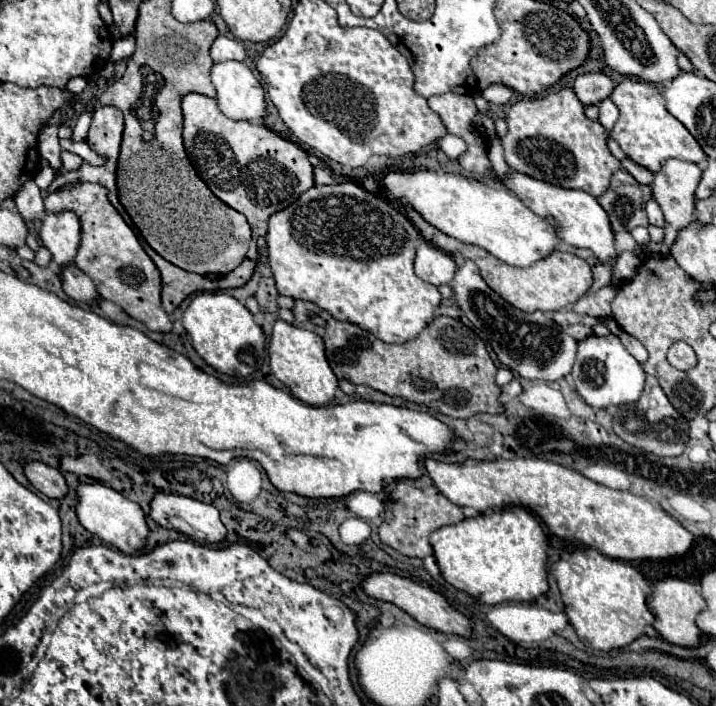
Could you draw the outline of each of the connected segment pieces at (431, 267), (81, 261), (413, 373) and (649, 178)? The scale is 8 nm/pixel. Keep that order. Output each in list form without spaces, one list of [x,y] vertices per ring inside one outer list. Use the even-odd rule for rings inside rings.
[[[424,241],[416,251],[414,271],[420,279],[432,283],[432,285],[444,285],[450,283],[456,271],[456,263],[452,255],[438,249],[436,245]]]
[[[82,183],[70,191],[50,193],[44,199],[44,205],[46,205],[46,213],[58,213],[66,209],[78,213],[82,223],[82,243],[74,263],[80,271],[84,271],[94,281],[100,297],[120,305],[130,317],[142,321],[150,331],[160,331],[160,333],[172,331],[172,321],[160,303],[160,291],[162,291],[160,271],[144,251],[132,227],[108,201],[106,187],[98,183]]]
[[[296,301],[292,313],[296,327],[310,329],[322,335],[326,343],[326,357],[338,379],[348,379],[354,385],[366,385],[392,397],[422,403],[450,417],[472,417],[482,411],[504,411],[504,405],[500,403],[500,387],[494,383],[498,369],[492,363],[484,341],[458,319],[436,317],[416,339],[404,345],[394,345],[374,339],[372,333],[360,329],[354,323],[342,323],[334,319],[330,313],[322,311],[310,301]],[[310,311],[320,313],[328,321],[328,325],[312,325],[308,321]],[[440,365],[454,369],[440,369]],[[464,373],[476,373],[476,379]]]
[[[622,159],[622,167],[638,181],[638,183],[644,183],[644,185],[652,185],[652,181],[654,181],[654,173],[652,171],[648,171],[646,167],[642,167],[642,165],[638,165],[638,163],[634,163],[632,159]]]

